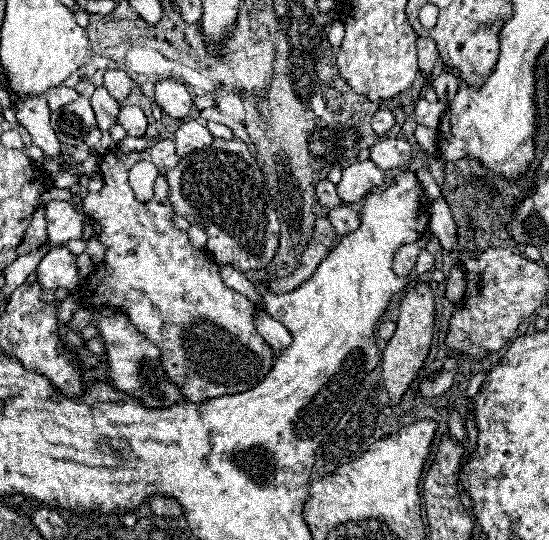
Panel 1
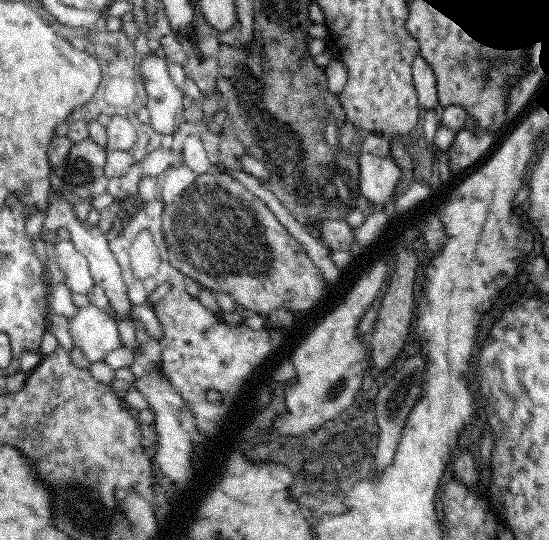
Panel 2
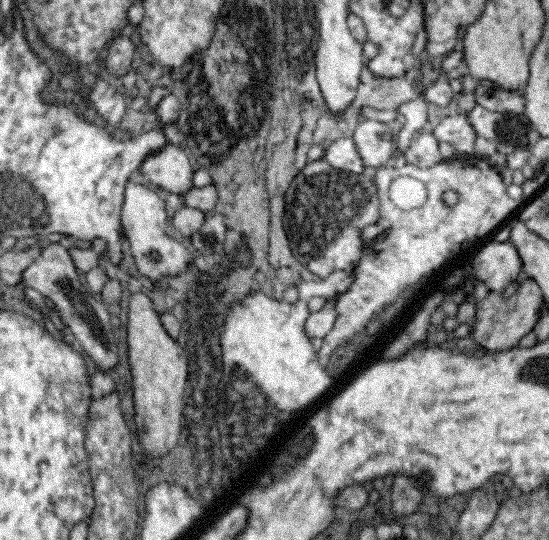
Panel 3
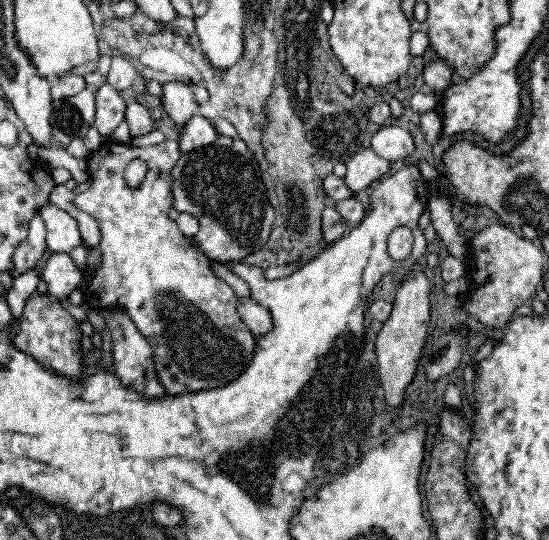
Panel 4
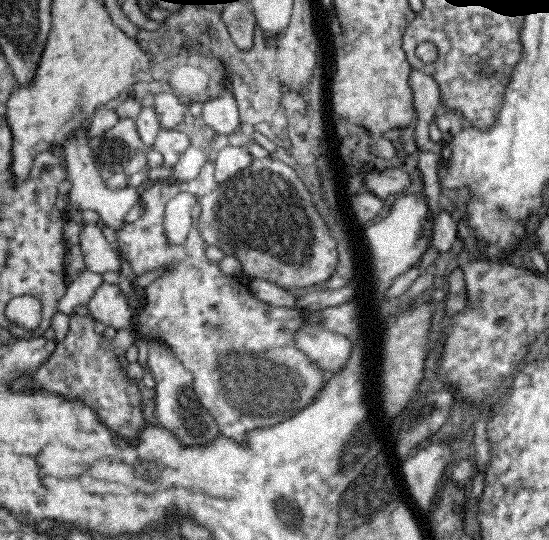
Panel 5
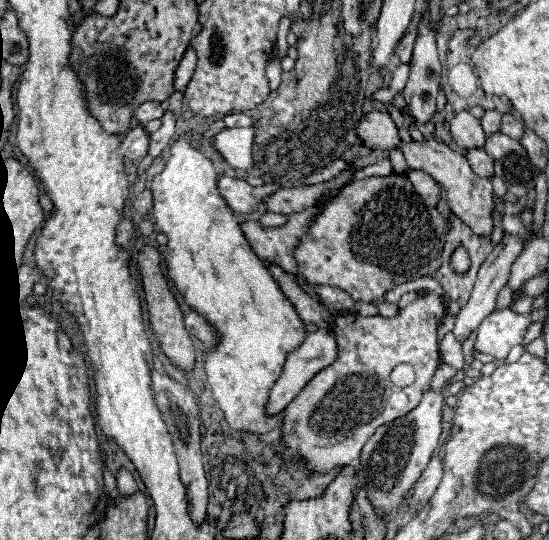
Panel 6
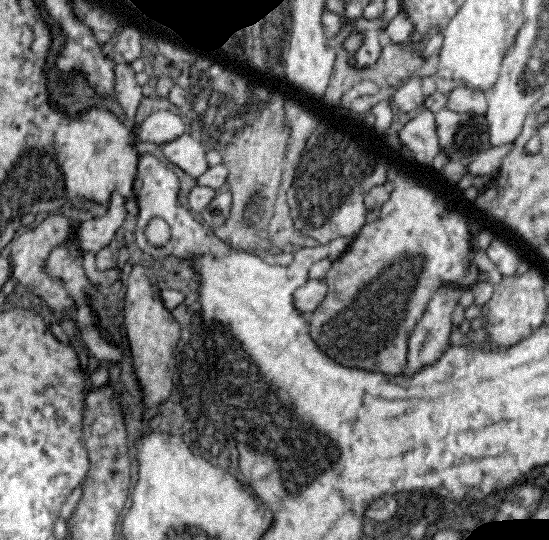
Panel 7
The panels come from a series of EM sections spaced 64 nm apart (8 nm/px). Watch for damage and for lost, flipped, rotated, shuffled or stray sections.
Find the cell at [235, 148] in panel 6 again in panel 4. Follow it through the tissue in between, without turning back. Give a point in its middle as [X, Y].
[389, 142]

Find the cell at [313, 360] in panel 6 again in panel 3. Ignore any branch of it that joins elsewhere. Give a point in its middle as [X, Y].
[318, 325]

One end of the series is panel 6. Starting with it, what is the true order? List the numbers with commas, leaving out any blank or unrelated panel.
6, 2, 5, 1, 4, 7, 3

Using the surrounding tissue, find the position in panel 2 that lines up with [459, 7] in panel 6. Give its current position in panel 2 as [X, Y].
[114, 17]

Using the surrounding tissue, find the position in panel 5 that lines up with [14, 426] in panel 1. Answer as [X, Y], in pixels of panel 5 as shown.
[59, 453]

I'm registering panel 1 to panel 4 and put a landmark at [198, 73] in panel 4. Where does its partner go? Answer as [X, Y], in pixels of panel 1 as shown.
[195, 76]

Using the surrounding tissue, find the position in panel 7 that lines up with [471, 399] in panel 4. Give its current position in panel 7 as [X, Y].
[82, 392]

